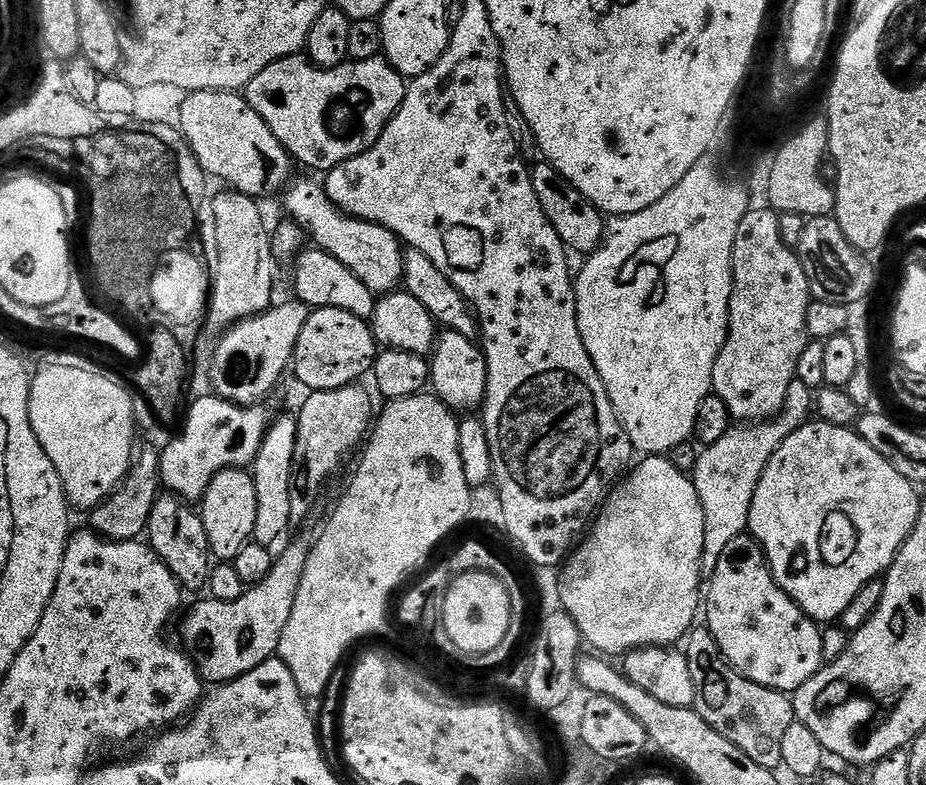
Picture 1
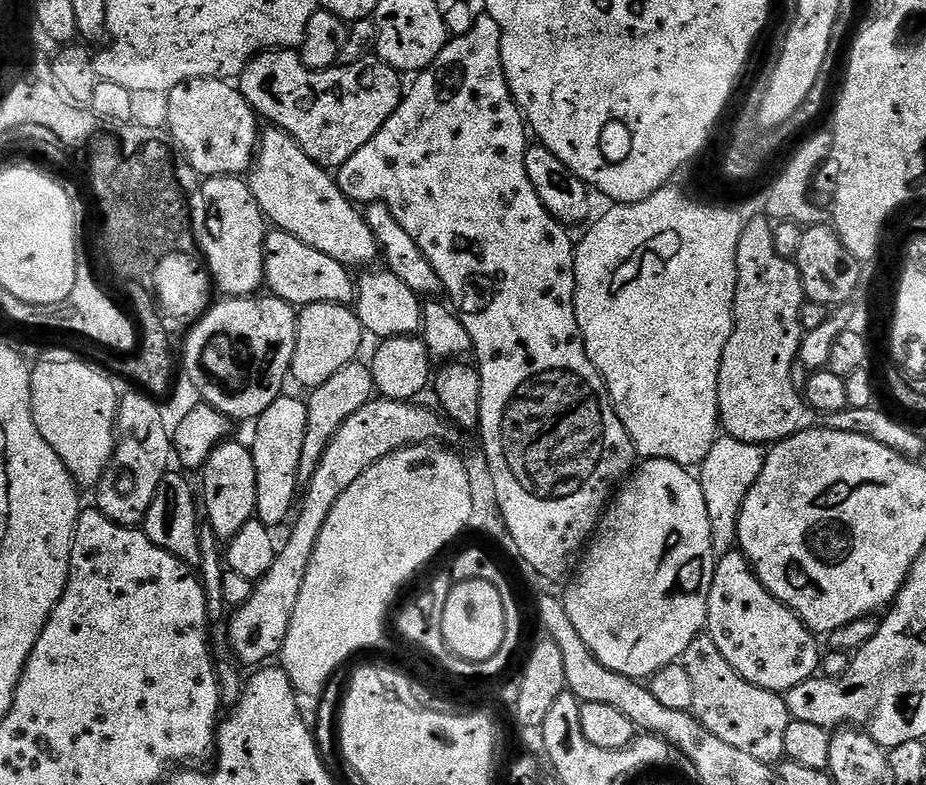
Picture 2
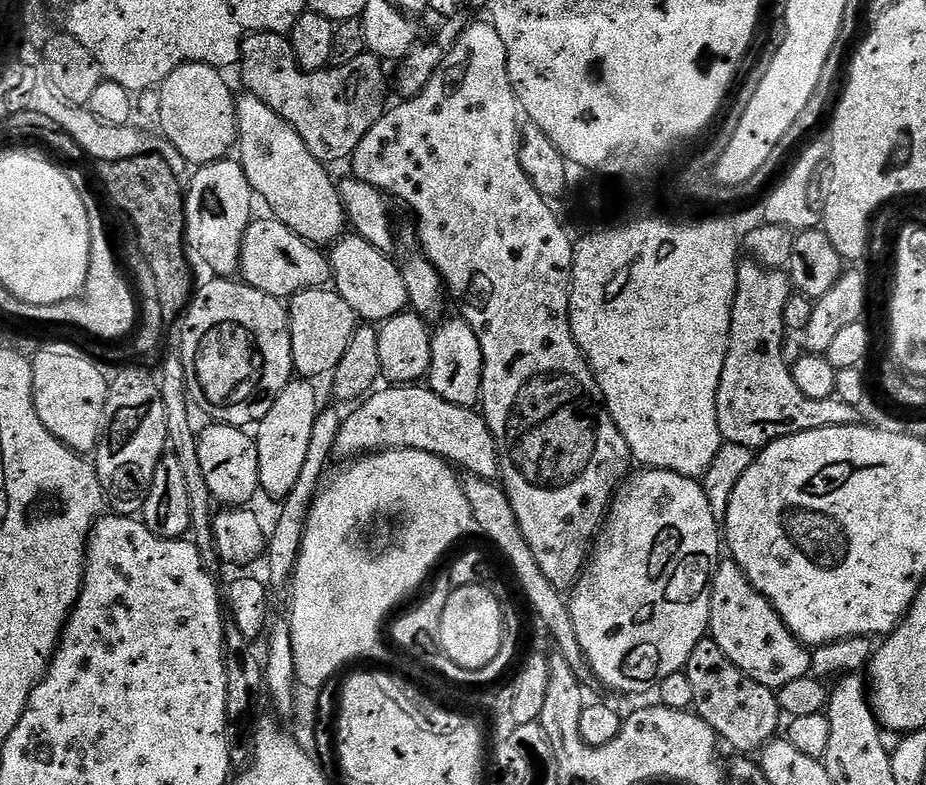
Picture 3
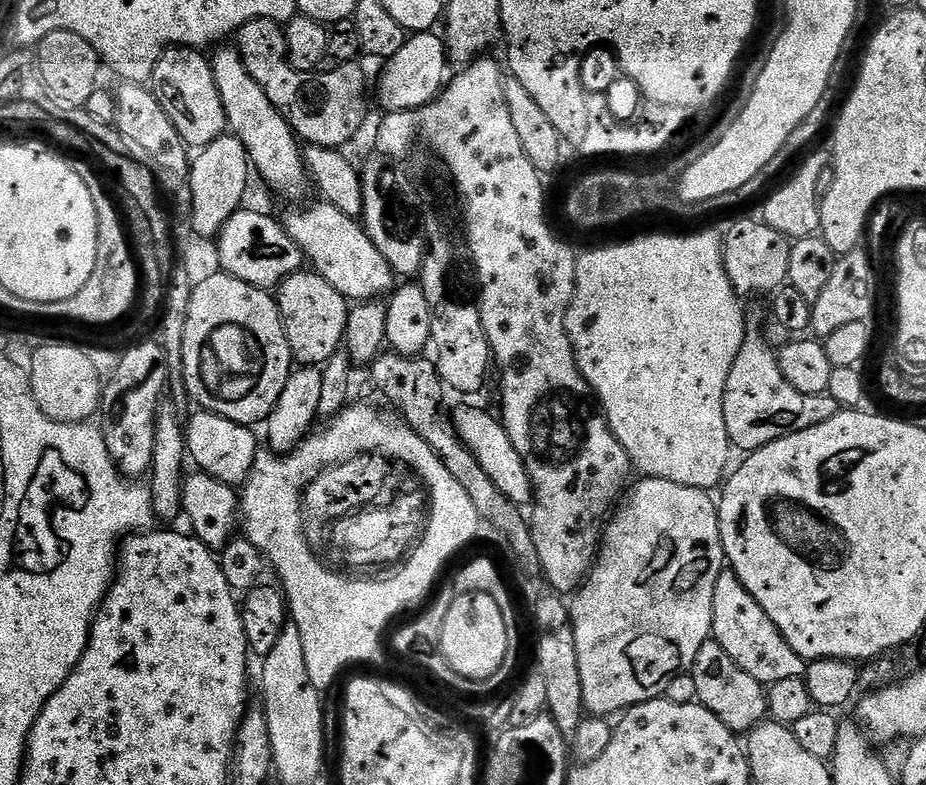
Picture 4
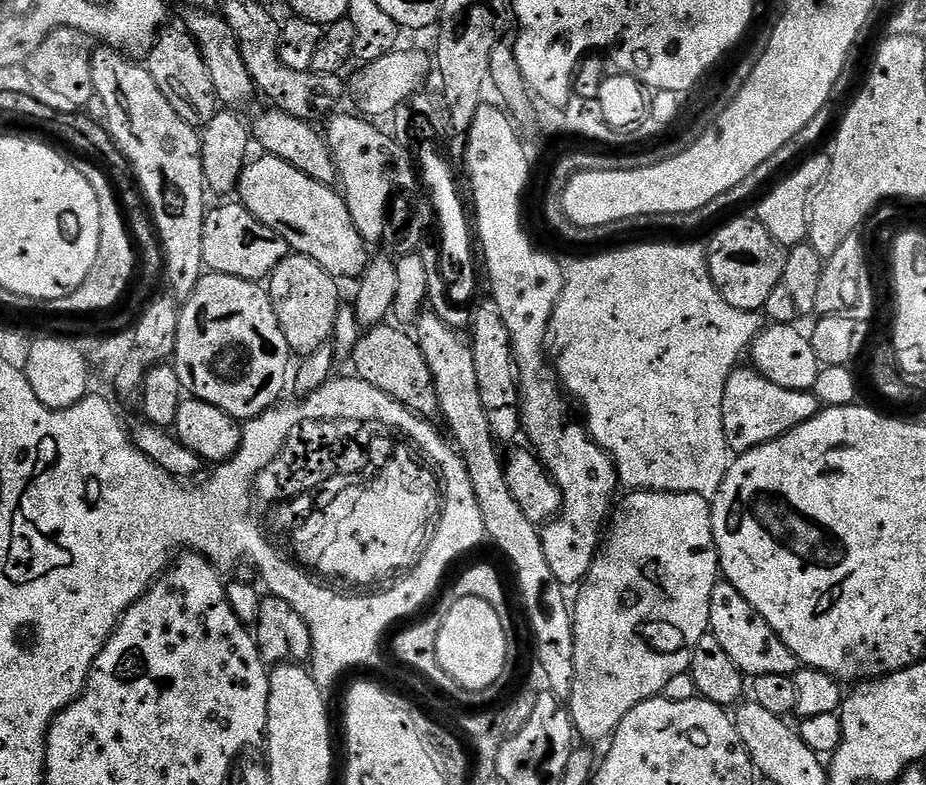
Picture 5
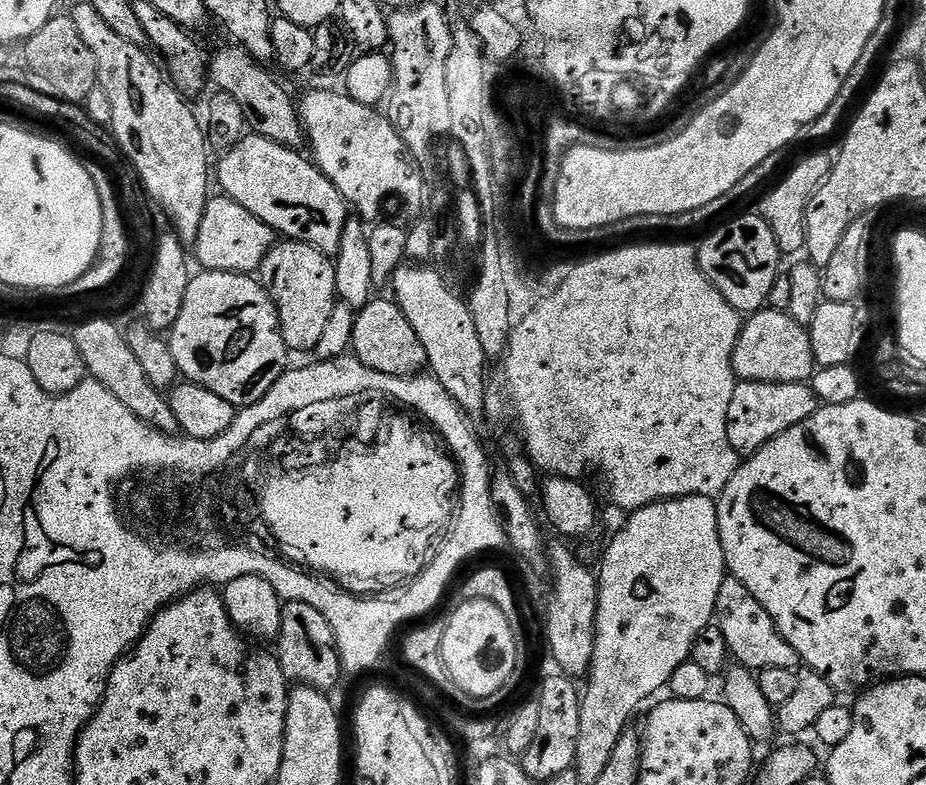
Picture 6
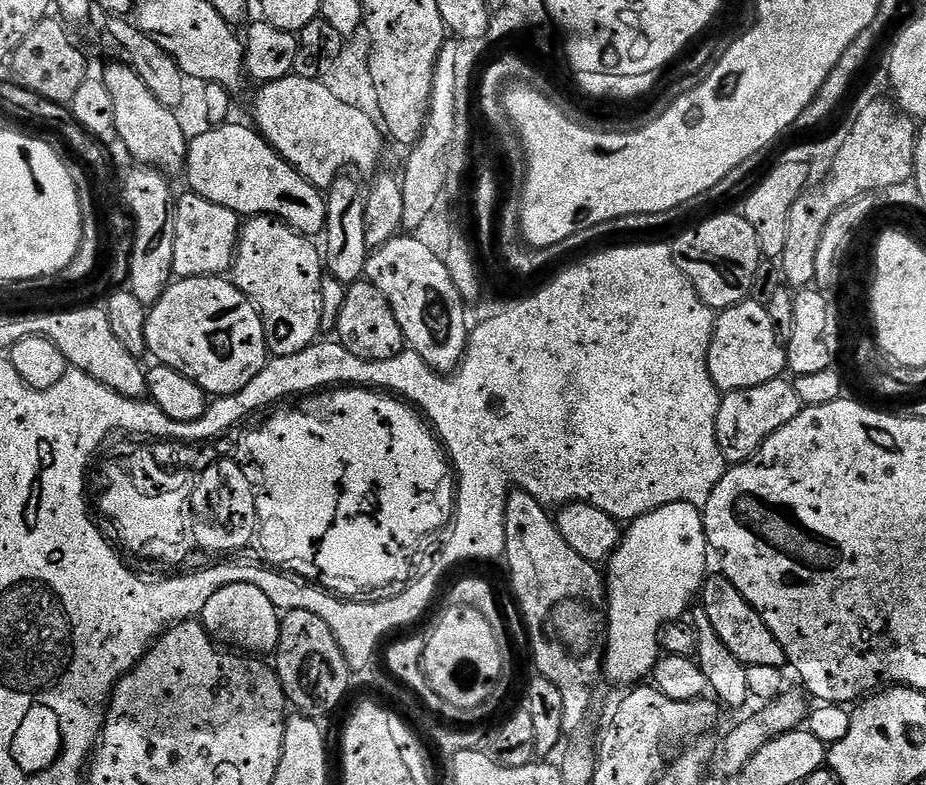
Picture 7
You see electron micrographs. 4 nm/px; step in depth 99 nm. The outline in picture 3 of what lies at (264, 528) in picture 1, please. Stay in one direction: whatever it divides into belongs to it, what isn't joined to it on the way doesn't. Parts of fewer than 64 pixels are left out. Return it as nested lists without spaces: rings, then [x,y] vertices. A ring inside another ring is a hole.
[[[293,378],[276,396],[274,406],[263,416],[254,432],[258,446],[258,470],[260,471],[260,492],[273,496],[276,502],[283,501],[297,485],[306,453],[309,452],[318,405],[316,387],[311,380]],[[257,431],[257,432],[256,432]]]

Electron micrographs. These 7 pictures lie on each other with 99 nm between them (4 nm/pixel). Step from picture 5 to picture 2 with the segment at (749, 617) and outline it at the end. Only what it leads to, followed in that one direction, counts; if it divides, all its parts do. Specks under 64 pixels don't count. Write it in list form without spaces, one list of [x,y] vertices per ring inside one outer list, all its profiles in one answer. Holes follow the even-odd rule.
[[[733,550],[719,557],[714,570],[714,582],[710,586],[708,622],[706,632],[712,636],[723,658],[748,683],[762,690],[781,694],[788,693],[794,686],[813,679],[822,664],[822,648],[816,645],[817,637],[798,619],[795,612],[785,606],[752,571],[743,552]]]

